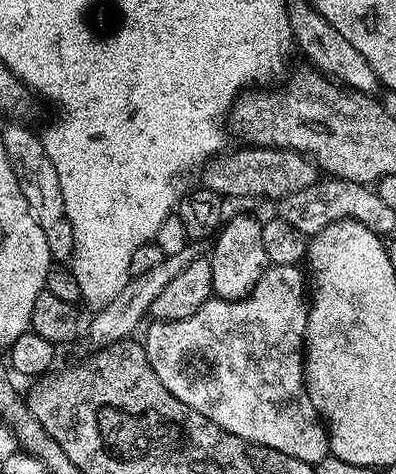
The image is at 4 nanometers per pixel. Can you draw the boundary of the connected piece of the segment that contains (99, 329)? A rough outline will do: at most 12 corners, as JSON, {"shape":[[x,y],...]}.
{"shape":[[199,245],[165,255],[133,275],[93,314],[84,336],[94,348],[125,341],[162,288],[195,258]]}

